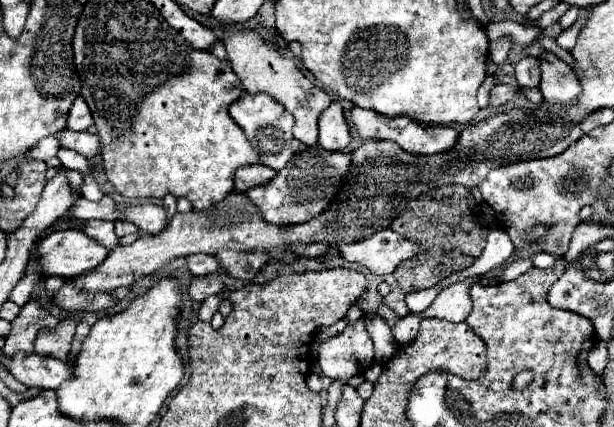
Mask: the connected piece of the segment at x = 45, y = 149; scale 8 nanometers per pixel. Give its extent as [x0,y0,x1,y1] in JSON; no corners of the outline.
[32,136,60,160]

